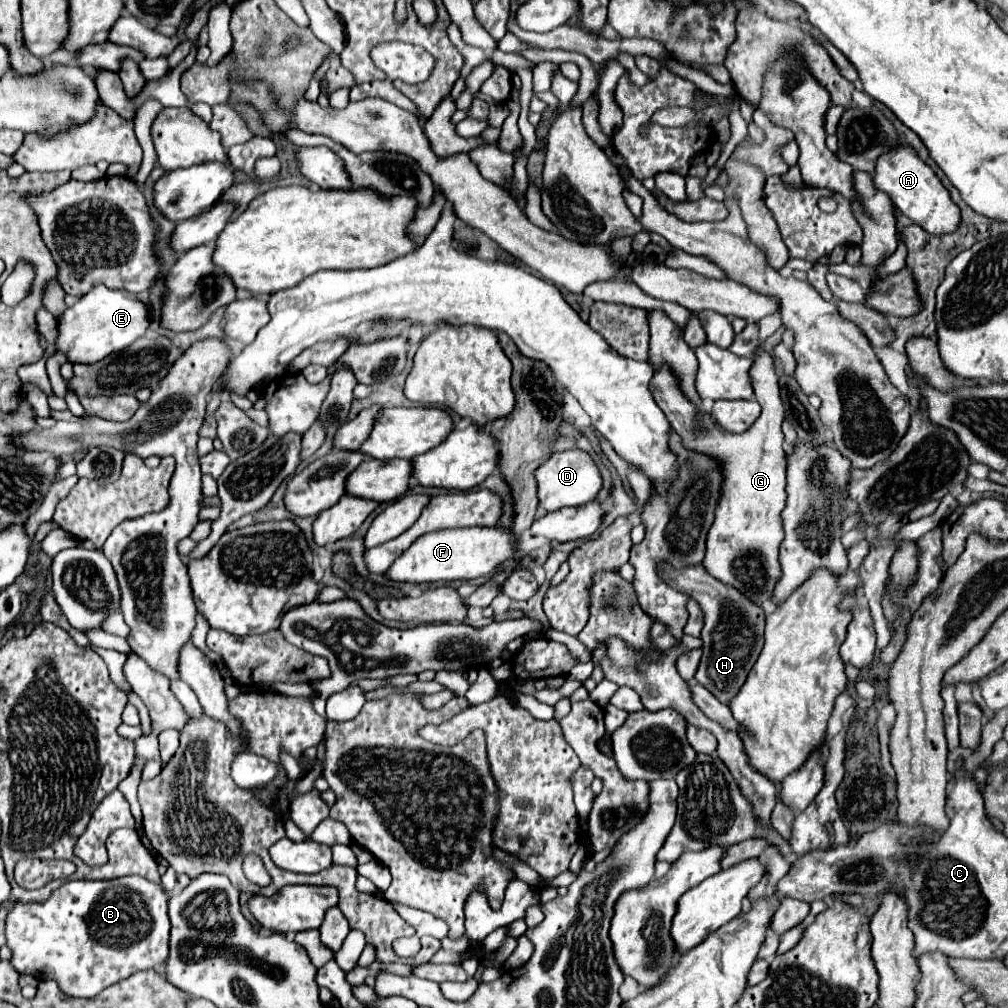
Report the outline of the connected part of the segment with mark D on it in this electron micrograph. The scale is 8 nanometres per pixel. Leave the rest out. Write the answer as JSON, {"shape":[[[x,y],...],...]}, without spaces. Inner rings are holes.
{"shape":[[[566,449],[566,451],[554,453],[542,467],[538,467],[536,481],[538,481],[538,497],[540,497],[542,511],[558,511],[570,505],[574,507],[584,505],[592,501],[602,489],[600,471],[592,461],[592,457],[582,449]]]}

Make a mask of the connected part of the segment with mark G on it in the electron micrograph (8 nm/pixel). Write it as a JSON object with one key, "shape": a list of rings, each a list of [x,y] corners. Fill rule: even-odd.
{"shape":[[[762,347],[756,349],[750,377],[754,383],[754,397],[760,403],[762,413],[758,421],[742,435],[720,429],[710,413],[698,415],[698,409],[684,395],[680,379],[668,365],[654,371],[650,393],[668,417],[672,429],[681,436],[684,447],[714,457],[722,467],[722,495],[714,511],[714,523],[708,531],[706,557],[702,565],[712,577],[734,585],[760,605],[772,597],[774,585],[780,579],[778,547],[784,539],[780,513],[786,505],[786,453],[782,449],[784,407],[780,401],[774,359]]]}

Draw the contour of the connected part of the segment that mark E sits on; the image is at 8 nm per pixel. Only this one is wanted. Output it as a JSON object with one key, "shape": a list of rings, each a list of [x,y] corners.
{"shape":[[[94,287],[88,295],[80,297],[66,313],[58,319],[58,341],[56,347],[72,363],[96,363],[110,353],[126,349],[130,343],[140,339],[150,325],[148,307],[132,293],[122,289]]]}

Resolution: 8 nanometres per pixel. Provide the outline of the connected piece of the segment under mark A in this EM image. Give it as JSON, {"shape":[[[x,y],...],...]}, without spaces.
{"shape":[[[900,145],[898,149],[880,155],[872,179],[874,179],[874,187],[888,193],[892,203],[898,207],[902,215],[912,219],[928,233],[942,235],[942,233],[952,233],[954,227],[958,227],[960,209],[950,199],[950,193],[940,183],[936,173],[918,157],[918,153],[910,145]]]}

